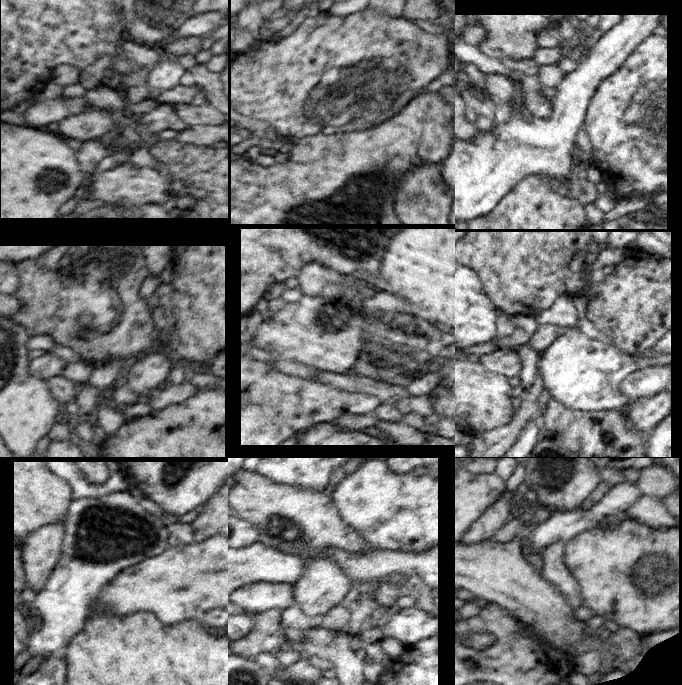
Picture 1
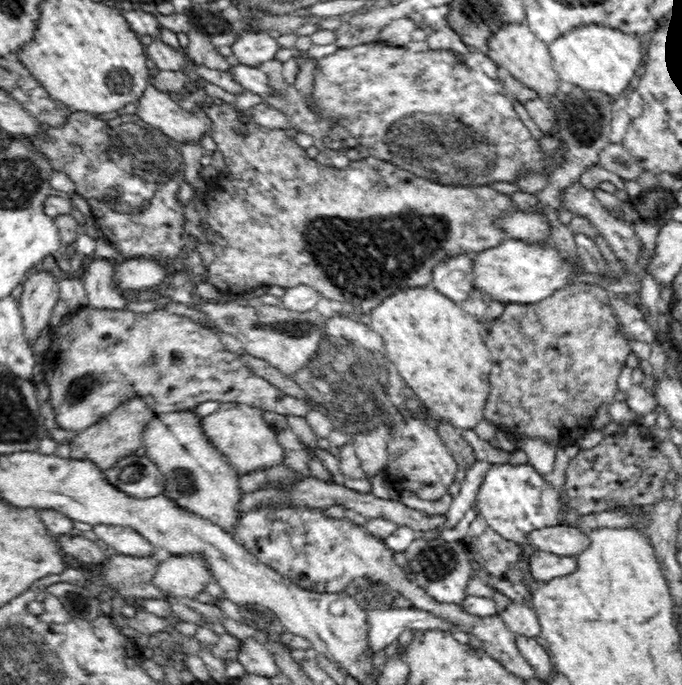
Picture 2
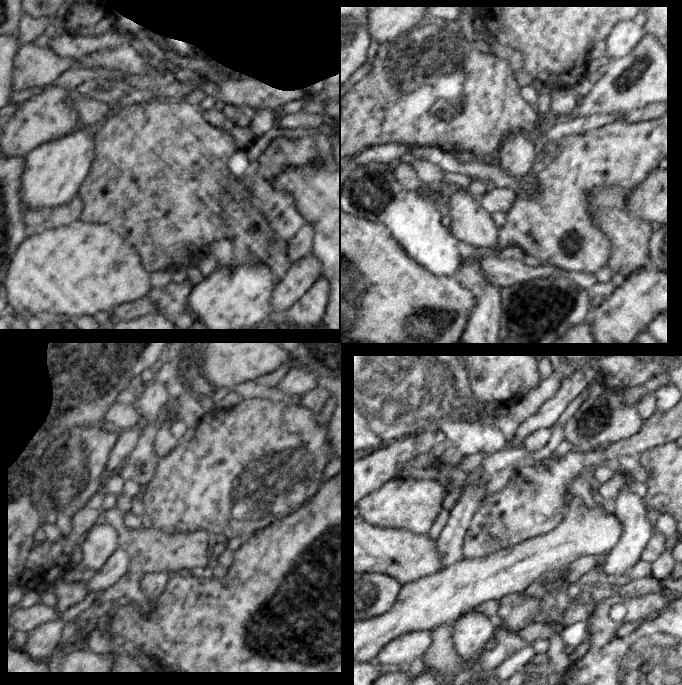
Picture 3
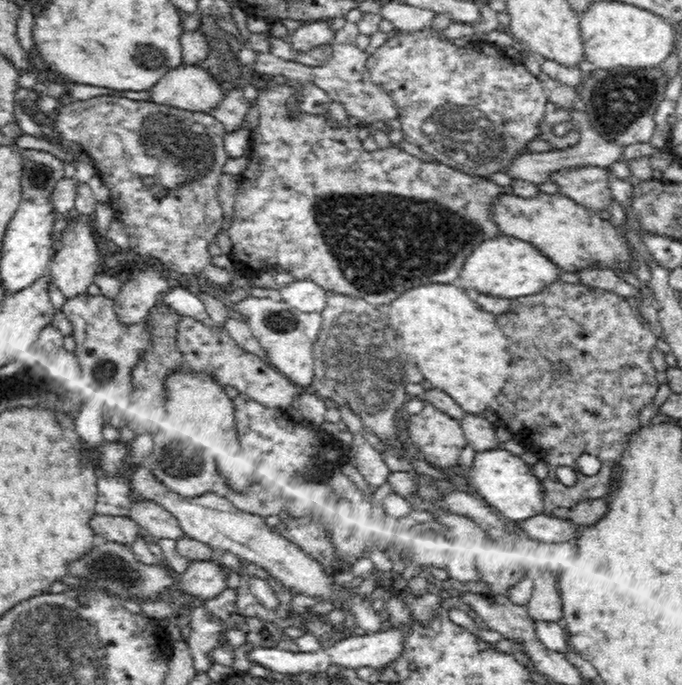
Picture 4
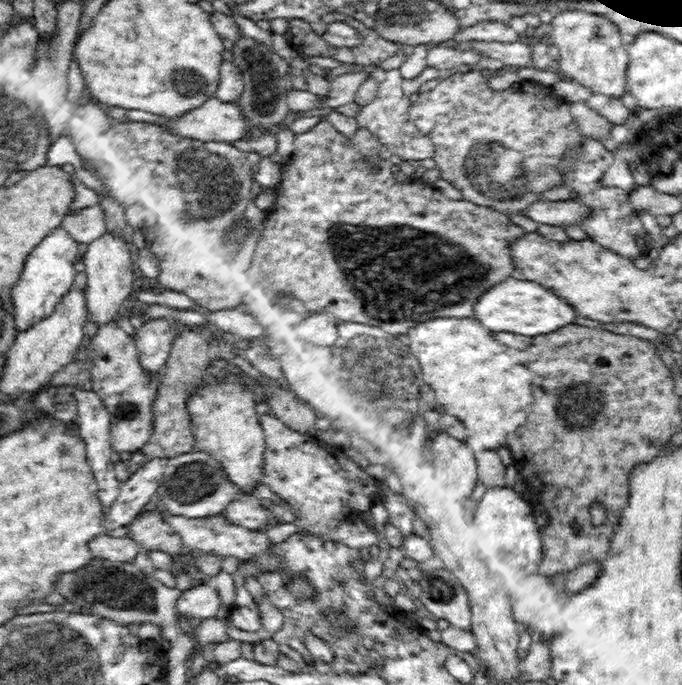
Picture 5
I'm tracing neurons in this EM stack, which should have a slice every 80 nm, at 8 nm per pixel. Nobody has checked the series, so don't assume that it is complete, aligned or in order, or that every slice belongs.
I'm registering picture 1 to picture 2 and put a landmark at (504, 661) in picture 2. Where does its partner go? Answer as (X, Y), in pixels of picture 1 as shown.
(654, 525)

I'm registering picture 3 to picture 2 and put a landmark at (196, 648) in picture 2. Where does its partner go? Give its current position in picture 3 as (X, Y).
(533, 652)

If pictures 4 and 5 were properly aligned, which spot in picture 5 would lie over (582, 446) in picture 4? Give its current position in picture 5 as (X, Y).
(594, 488)

